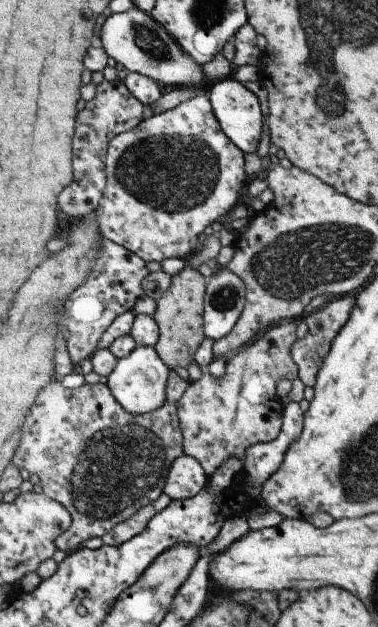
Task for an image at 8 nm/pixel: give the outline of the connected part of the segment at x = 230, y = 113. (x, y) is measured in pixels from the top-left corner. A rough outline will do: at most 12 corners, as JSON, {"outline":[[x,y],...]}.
{"outline":[[234,77],[209,88],[216,121],[243,154],[256,153],[264,121]]}

